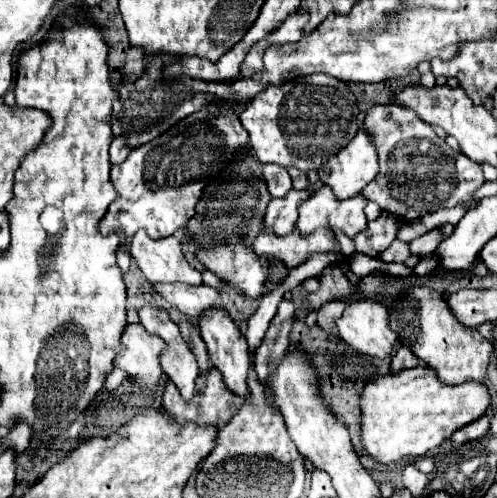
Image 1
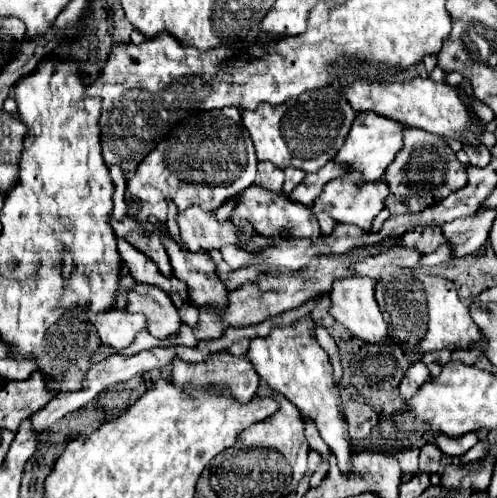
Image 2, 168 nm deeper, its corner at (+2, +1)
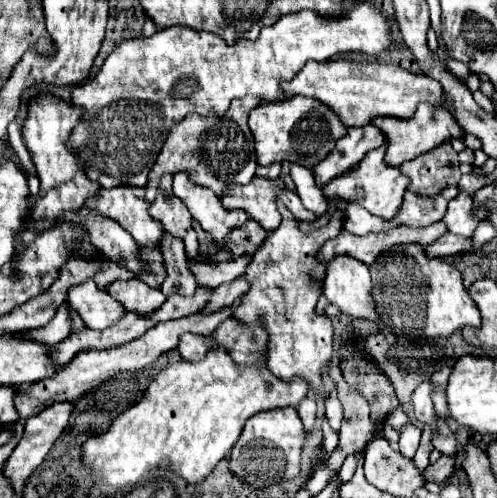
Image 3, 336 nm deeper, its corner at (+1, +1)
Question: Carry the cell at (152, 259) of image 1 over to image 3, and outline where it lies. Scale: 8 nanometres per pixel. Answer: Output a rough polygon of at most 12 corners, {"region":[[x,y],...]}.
{"region":[[145,187],[101,189],[87,207],[115,219],[139,245],[161,245]]}

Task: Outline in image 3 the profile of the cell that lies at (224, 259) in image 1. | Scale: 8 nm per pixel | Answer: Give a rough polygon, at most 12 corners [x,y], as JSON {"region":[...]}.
{"region":[[173,175],[173,193],[215,241],[247,221],[211,189]]}

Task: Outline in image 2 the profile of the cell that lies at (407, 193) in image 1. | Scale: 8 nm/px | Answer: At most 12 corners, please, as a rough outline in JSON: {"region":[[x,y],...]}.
{"region":[[404,127],[384,173],[392,215],[462,189],[468,165],[444,137]]}

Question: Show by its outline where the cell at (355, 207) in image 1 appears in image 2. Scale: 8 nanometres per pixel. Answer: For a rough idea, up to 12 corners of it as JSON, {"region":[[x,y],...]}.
{"region":[[344,175],[324,185],[312,213],[368,231],[384,207],[384,179],[356,187]]}

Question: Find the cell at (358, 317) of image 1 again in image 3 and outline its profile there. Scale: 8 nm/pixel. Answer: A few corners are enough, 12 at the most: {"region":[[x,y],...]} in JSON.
{"region":[[337,255],[325,297],[355,319],[379,321],[367,265]]}

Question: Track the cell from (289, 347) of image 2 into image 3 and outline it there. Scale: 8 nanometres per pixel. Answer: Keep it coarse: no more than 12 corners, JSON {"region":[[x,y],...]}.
{"region":[[282,203],[281,225],[257,249],[233,307],[269,331],[279,379],[323,385],[333,327],[315,311],[347,203],[303,233]]}

